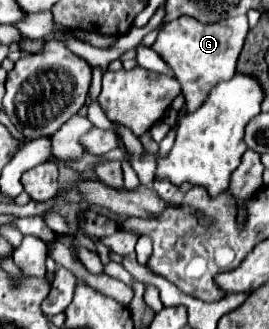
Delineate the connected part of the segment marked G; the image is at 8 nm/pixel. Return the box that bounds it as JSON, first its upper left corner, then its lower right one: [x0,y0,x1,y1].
[151,16,247,112]

